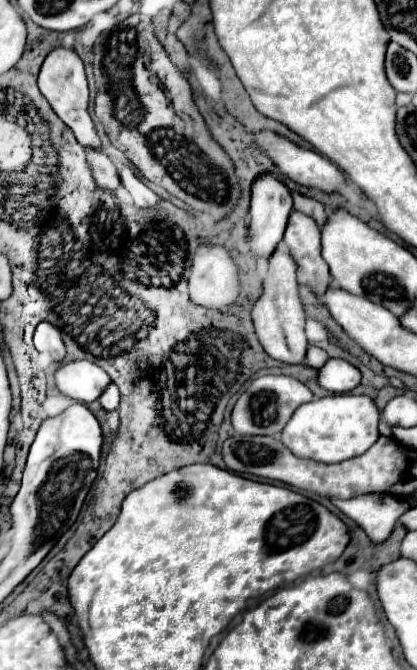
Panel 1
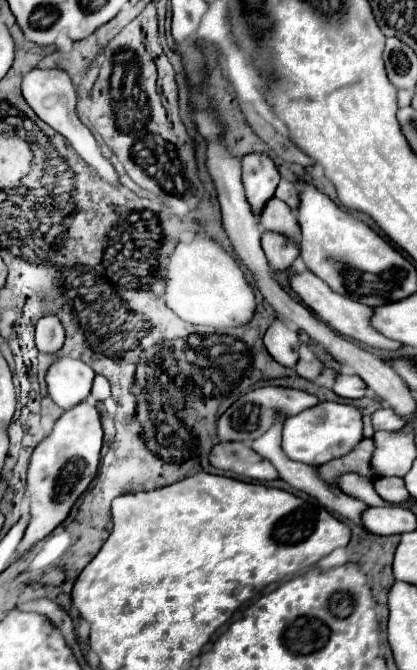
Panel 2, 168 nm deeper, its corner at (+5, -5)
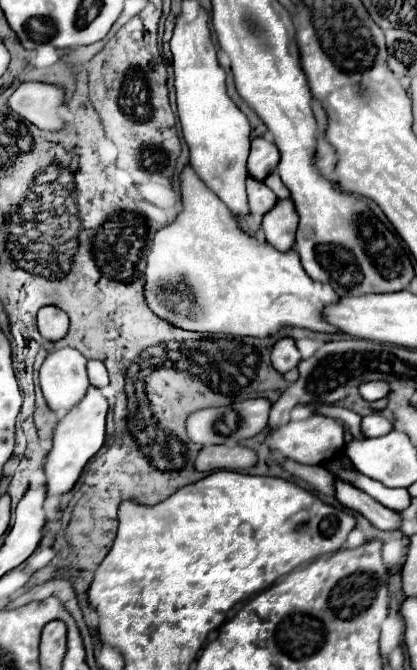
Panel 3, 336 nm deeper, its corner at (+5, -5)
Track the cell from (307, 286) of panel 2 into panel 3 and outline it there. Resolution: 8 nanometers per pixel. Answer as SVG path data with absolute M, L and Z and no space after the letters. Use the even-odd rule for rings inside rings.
M190 164L182 168L178 180L182 212L174 218L174 222L156 232L146 258L144 298L156 316L182 330L230 336L270 338L284 326L296 326L314 332L336 332L336 328L322 320L322 308L330 302L336 302L338 294L326 284L314 282L304 272L300 256L294 248L280 252L266 240L258 240L244 232L234 212L230 212L230 208L194 174Z

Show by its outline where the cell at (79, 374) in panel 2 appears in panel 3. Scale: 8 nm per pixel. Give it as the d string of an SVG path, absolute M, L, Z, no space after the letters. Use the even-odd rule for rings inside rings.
M60 348L48 354L40 366L42 396L50 410L58 414L74 408L88 386L86 358L74 348Z

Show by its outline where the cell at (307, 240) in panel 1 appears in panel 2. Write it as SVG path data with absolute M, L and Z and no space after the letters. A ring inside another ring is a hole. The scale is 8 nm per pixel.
M272 198L266 204L266 208L260 216L260 226L268 232L278 232L282 236L288 236L290 240L300 240L298 218L288 208L288 204L282 204L282 200L278 200L278 198Z

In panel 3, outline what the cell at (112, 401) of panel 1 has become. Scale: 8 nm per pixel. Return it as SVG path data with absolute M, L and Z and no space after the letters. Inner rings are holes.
M88 360L88 378L90 384L96 388L104 388L108 384L108 372L100 360Z

